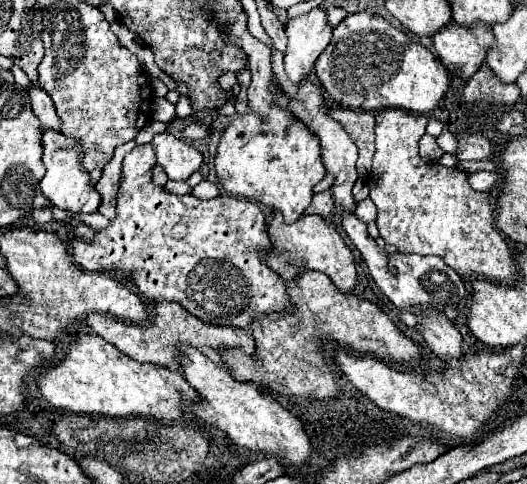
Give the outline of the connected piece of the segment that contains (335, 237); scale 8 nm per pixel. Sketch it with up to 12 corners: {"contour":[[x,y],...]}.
{"contour":[[274,211],[264,263],[284,281],[326,273],[356,285],[352,251],[320,215],[286,225]]}

